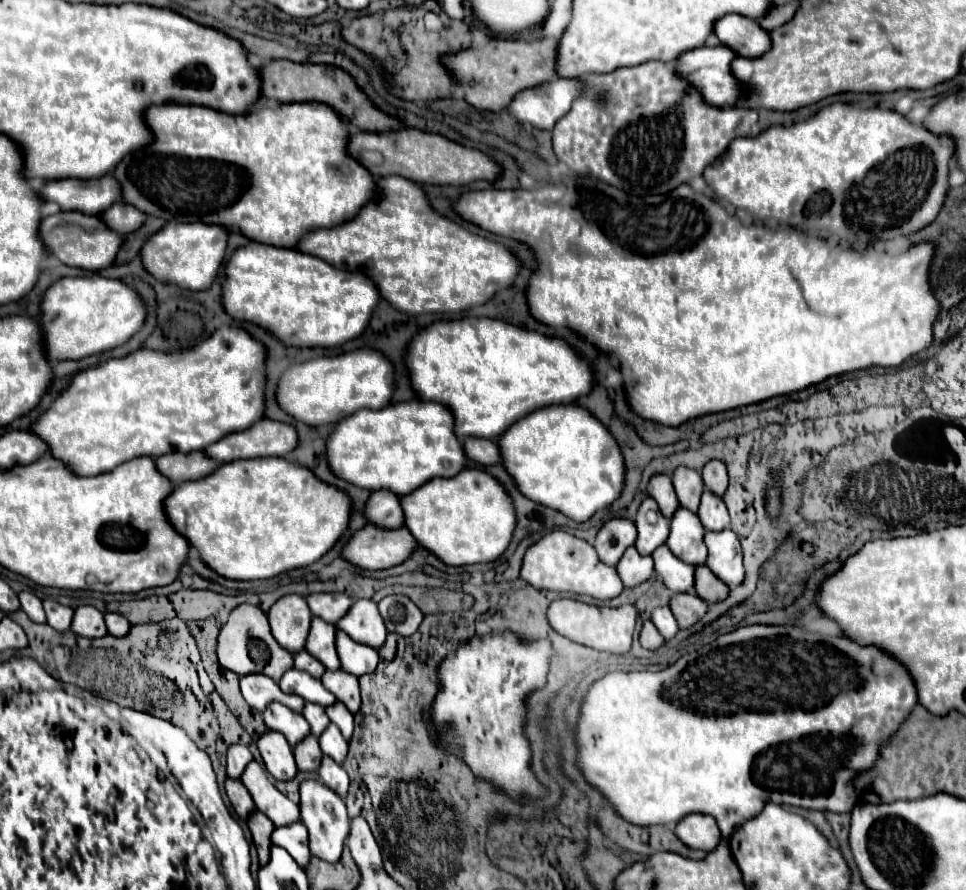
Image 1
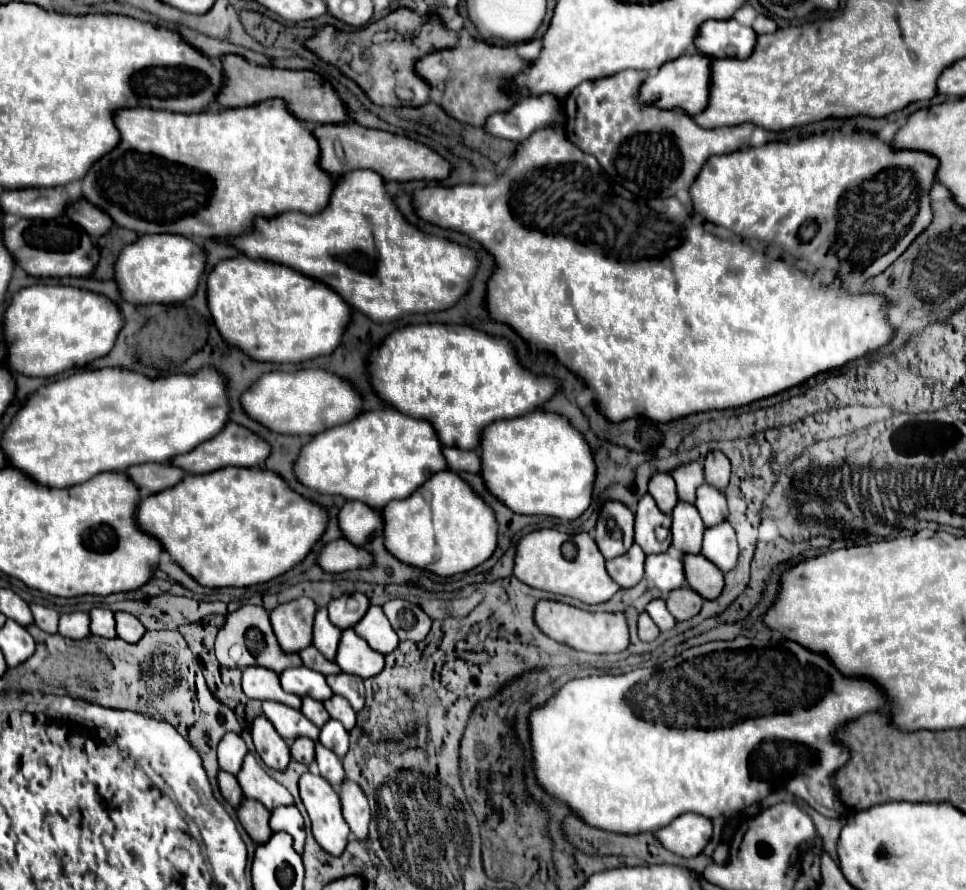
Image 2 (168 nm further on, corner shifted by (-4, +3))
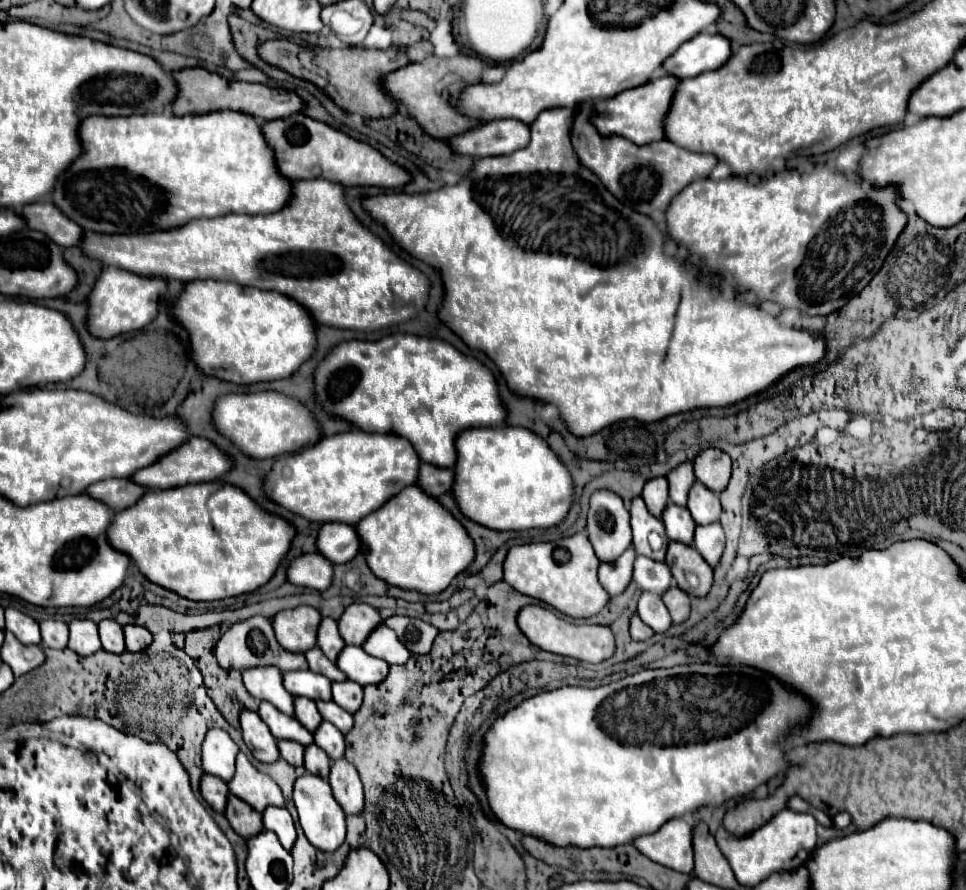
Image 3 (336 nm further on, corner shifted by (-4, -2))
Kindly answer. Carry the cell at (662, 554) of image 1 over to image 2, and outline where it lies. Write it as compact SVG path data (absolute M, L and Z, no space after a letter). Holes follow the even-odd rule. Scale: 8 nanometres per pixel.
M674 548L668 552L656 554L656 556L646 556L646 566L644 566L644 576L664 594L670 590L682 588L686 578L682 574L682 554Z

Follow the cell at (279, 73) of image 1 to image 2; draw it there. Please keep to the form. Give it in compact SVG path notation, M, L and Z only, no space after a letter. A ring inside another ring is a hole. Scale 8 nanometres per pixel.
M232 54L220 56L220 64L222 64L224 82L216 96L216 102L222 108L254 106L268 98L282 98L288 106L288 112L296 116L300 122L308 122L310 126L322 126L322 124L334 124L334 122L348 120L346 108L340 102L338 94L332 90L332 86L322 82L320 76L310 70L294 72L294 70L280 70L280 68L270 68L270 66L252 66L244 58L232 56ZM334 108L344 110L344 114L334 112Z

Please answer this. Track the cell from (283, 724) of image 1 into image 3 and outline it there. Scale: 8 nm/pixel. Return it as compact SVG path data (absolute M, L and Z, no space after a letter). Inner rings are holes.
M262 701L258 715L260 715L262 721L270 727L272 735L274 735L278 741L290 739L290 741L298 741L298 743L302 743L302 745L314 743L314 737L312 737L312 733L310 733L306 727L302 727L294 717L288 717L288 715L284 715L282 711L278 711L272 703Z

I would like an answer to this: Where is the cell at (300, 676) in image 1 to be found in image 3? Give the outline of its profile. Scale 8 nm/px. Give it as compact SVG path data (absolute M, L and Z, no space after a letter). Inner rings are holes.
M288 671L284 673L284 687L294 697L306 695L330 695L330 679L312 671Z

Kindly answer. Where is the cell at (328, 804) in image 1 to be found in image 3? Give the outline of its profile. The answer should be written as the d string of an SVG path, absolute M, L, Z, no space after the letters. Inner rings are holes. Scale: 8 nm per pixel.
M310 773L298 777L294 783L294 803L300 815L300 825L314 847L320 851L336 851L346 841L346 817L332 797L332 789L326 779Z

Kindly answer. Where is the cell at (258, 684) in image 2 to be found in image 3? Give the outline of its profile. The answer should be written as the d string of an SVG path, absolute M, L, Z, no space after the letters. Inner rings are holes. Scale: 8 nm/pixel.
M254 667L242 671L246 691L260 701L274 703L282 713L294 715L294 697L282 685L282 671L278 667Z

